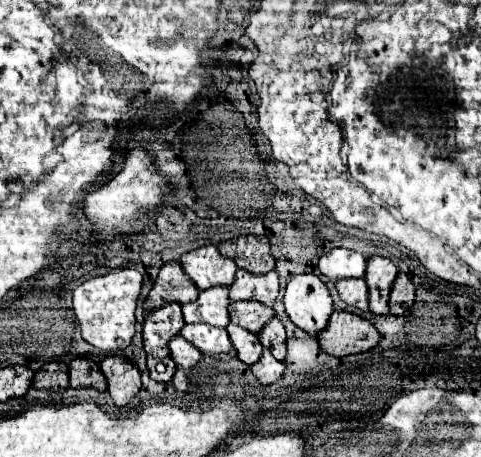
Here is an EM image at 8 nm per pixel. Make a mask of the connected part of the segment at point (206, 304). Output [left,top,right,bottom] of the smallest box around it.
[182,286,228,326]

